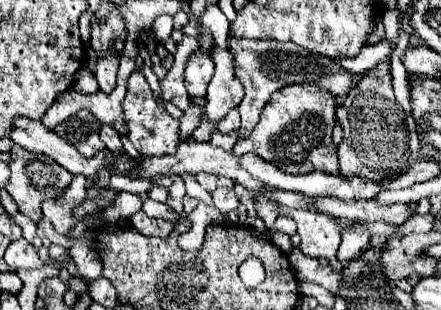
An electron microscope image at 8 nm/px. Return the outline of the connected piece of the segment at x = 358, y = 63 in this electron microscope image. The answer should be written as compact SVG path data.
M384 40L375 46L364 46L353 58L341 57L337 58L335 62L354 74L364 74L365 71L372 69L386 58L393 49L393 44Z

